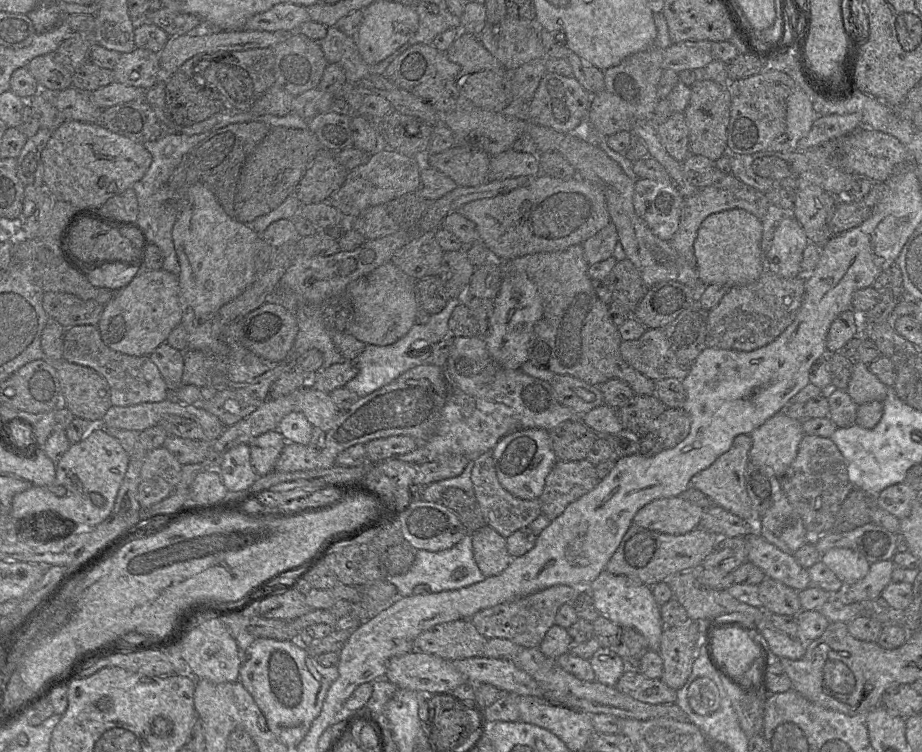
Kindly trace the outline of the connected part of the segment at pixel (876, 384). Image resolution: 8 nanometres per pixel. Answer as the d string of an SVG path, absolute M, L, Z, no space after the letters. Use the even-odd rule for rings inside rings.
M854 361L854 369L846 391L859 406L871 401L884 402L888 387L869 370L868 365Z

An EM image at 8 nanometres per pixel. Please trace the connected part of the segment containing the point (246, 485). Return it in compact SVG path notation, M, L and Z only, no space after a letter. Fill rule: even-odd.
M248 444L237 445L226 452L218 472L230 492L248 490L259 477L251 464Z

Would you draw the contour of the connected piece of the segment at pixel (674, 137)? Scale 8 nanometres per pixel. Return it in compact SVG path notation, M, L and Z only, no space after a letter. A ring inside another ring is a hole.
M674 112L666 121L657 125L657 131L664 148L675 160L683 162L691 155L684 112Z

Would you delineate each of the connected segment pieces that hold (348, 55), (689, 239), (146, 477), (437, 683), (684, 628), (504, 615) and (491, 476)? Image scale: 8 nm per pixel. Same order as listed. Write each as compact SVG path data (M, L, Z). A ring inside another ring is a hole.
M330 26L326 36L319 41L326 61L340 65L345 72L346 82L359 85L362 79L384 74L388 65L394 60L393 54L378 64L367 64L361 57L355 37L348 36L337 26Z
M731 173L725 174L720 180L709 186L700 188L692 196L685 198L679 227L673 237L669 240L670 245L686 262L692 266L696 266L693 245L698 229L704 219L717 212L739 208L746 210L761 220L764 217L769 204L770 202L764 193L743 183Z
M165 447L147 453L140 472L138 501L142 509L170 496L180 481L181 463Z
M423 652L392 657L387 662L385 678L397 688L421 691L426 695L452 692L467 682L452 661Z
M689 619L680 626L665 627L658 648L663 660L660 679L670 688L680 689L692 672L698 651L698 622Z
M556 585L519 599L498 604L474 614L470 621L486 639L507 639L521 647L539 647L547 631L555 625L558 609L573 602L580 588Z
M491 451L482 453L475 461L471 474L474 496L480 506L486 524L496 530L504 538L515 531L528 527L539 515L541 507L539 498L524 500L513 496L498 481Z

